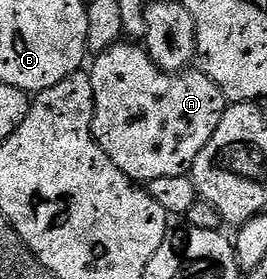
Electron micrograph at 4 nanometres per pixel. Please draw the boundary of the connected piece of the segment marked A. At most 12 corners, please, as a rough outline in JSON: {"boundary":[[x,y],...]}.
{"boundary":[[146,48],[90,62],[91,134],[136,183],[181,175],[228,107]]}

